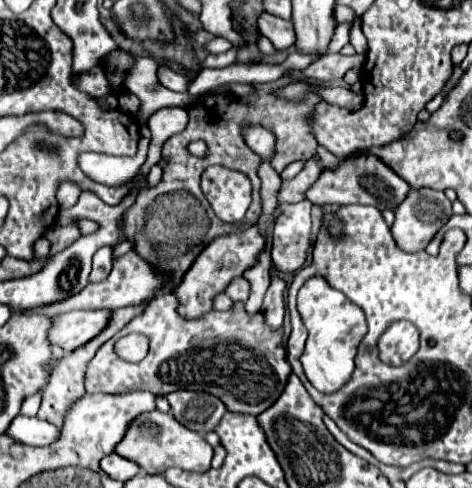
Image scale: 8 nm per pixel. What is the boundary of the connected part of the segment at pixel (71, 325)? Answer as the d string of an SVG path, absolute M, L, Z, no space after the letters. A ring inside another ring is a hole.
M83 310L67 312L53 318L49 330L51 344L59 344L65 352L77 350L95 336L99 336L111 320L111 310Z

